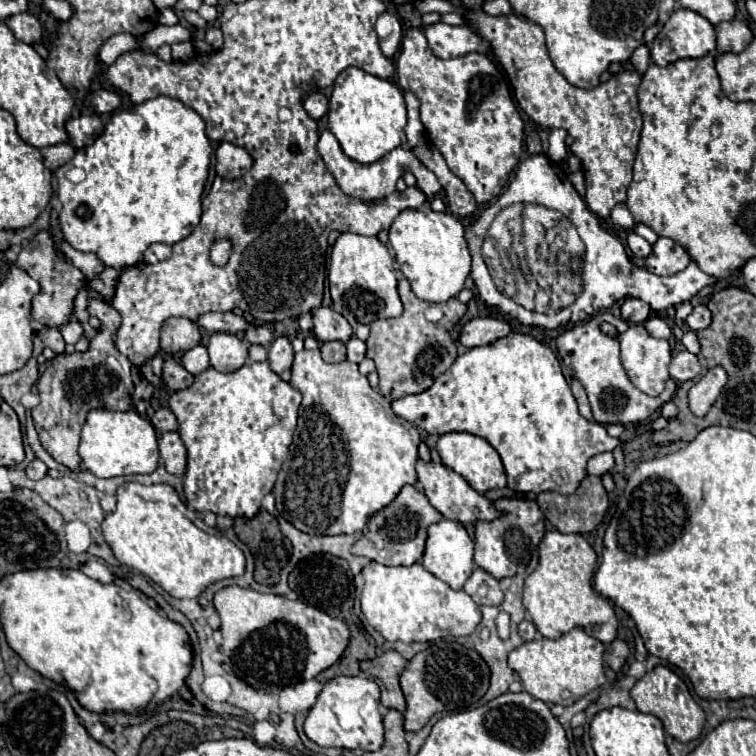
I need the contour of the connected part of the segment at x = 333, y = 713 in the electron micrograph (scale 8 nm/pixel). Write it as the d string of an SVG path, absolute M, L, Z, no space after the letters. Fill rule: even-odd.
M333 677L327 681L309 709L305 719L305 735L319 747L377 751L383 745L383 723L379 715L377 683L367 677Z

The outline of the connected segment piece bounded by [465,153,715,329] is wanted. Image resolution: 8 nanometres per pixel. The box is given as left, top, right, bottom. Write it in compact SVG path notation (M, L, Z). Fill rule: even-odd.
M546 154L530 155L519 165L515 177L511 179L509 187L505 189L505 193L501 193L495 203L491 203L483 213L481 217L471 225L467 227L465 231L465 237L467 237L467 243L469 243L469 249L471 249L471 257L473 257L473 269L471 269L471 277L479 289L479 297L489 305L489 307L495 307L499 309L501 313L513 317L513 319L519 319L523 325L539 325L539 327L545 327L545 329L555 329L559 325L569 325L569 323L577 323L577 321L583 321L587 317L591 317L597 313L610 308L617 299L623 299L623 297L639 297L643 299L645 303L651 305L651 309L655 313L659 311L665 311L667 307L671 305L679 305L687 299L691 299L693 295L697 295L705 285L713 285L715 279L707 273L703 273L699 269L699 265L691 259L689 265L677 273L677 275L671 275L671 277L657 277L649 271L645 271L645 268L633 267L621 241L615 239L613 235L609 235L605 229L599 225L599 219L595 213L589 211L589 207L585 205L585 201L579 197L579 193L575 191L575 187L571 185L571 181L567 179L565 171L555 163L551 161ZM513 203L523 203L523 205L529 205L529 203L537 203L537 205L543 205L547 209L555 209L559 213L563 213L577 229L581 241L585 243L585 251L580 260L579 256L571 258L570 267L575 272L581 272L583 278L583 291L581 295L577 297L577 301L571 305L571 307L565 307L561 309L559 313L555 315L543 315L543 313L535 313L535 311L527 311L523 309L521 305L517 305L513 299L505 297L501 291L497 291L497 287L493 285L493 279L485 267L485 261L481 257L481 245L483 245L483 239L485 239L485 233L489 229L489 225L493 223L493 219L499 215L501 209L513 205Z

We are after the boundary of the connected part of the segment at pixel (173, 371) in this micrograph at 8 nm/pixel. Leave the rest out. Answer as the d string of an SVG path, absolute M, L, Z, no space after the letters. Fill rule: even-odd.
M167 355L167 359L165 359L163 379L165 379L165 383L167 383L167 387L169 387L171 391L187 389L187 387L191 387L191 383L193 383L193 375L191 375L189 371L185 371L183 365L177 363L171 355Z

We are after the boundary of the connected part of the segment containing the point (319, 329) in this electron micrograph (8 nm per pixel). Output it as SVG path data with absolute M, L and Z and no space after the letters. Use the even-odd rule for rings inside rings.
M317 307L313 309L313 333L321 343L333 339L345 343L353 331L343 315L335 313L329 307Z

